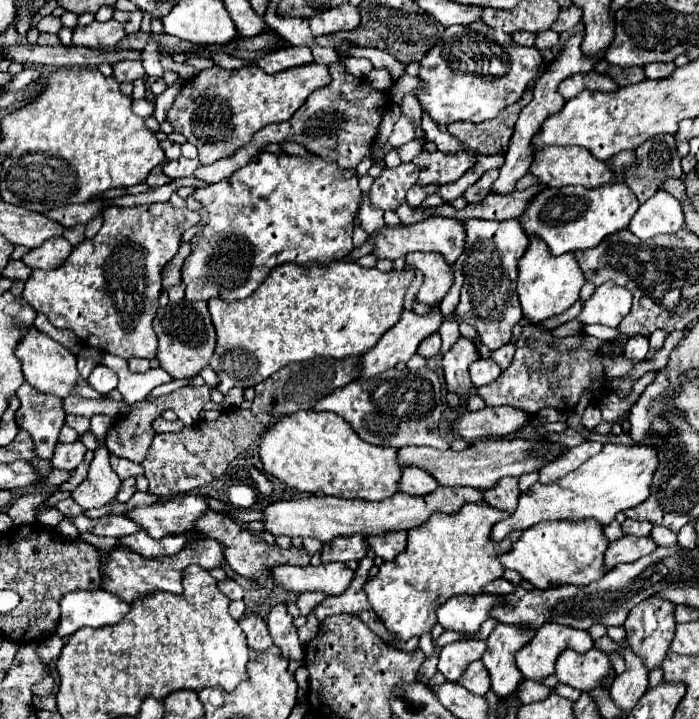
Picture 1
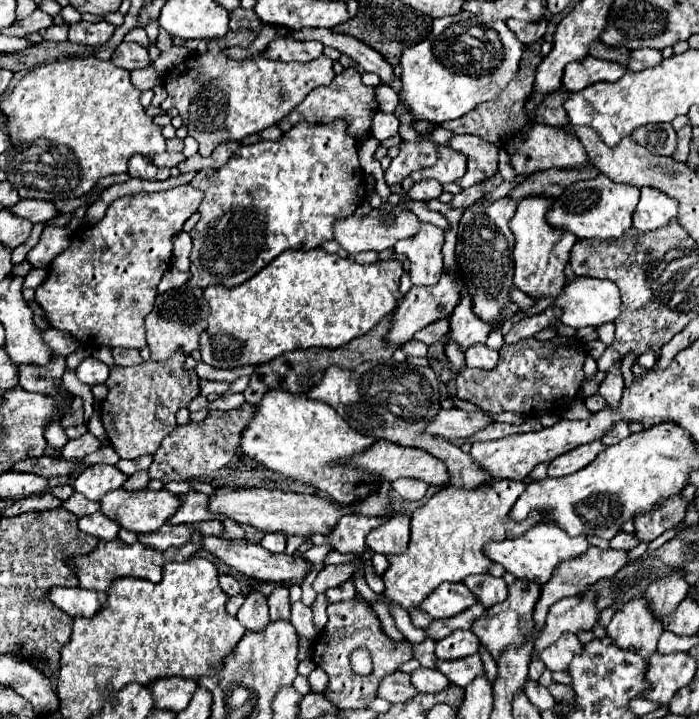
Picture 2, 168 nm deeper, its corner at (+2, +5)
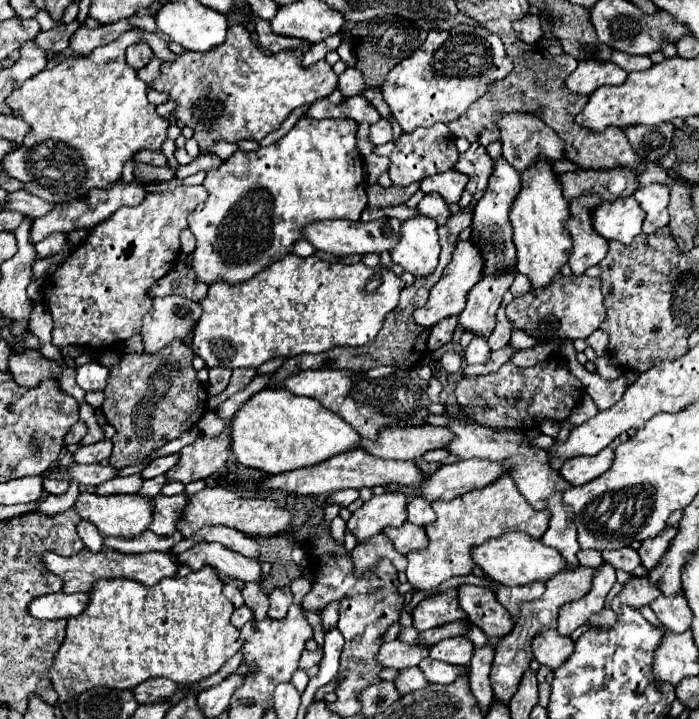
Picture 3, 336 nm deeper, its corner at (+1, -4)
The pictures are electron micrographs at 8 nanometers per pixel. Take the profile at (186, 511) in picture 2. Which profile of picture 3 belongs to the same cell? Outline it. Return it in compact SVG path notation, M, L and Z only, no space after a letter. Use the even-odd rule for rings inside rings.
M158 494L150 498L154 504L154 514L148 530L152 530L158 536L168 536L176 530L176 522L182 516L182 510L186 506L186 496L164 496Z

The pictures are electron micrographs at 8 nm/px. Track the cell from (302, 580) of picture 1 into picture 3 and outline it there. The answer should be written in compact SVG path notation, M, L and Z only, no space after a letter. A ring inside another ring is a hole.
M198 542L190 550L174 556L178 564L184 564L192 570L200 570L202 566L212 566L218 572L224 572L240 582L260 582L262 568L254 560L244 560L238 552L224 548L222 544Z

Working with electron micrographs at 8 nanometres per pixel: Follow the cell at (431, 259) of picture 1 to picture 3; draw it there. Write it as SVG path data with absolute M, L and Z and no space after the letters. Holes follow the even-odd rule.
M422 214L404 220L400 226L400 240L390 250L392 262L400 264L406 272L414 274L416 278L428 276L436 268L440 254L436 228L436 220Z

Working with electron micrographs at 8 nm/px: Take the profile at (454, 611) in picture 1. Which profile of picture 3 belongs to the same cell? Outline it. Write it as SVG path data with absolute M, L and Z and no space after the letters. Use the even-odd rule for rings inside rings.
M446 590L424 598L412 612L412 624L416 630L430 630L456 620L464 620L464 610L458 606L456 590Z

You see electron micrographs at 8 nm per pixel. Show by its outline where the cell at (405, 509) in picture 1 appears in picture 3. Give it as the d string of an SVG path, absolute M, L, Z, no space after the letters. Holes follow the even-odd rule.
M216 486L216 488L204 488L192 496L188 496L188 504L184 508L182 518L178 520L178 530L184 538L196 534L202 526L228 526L234 530L244 532L246 536L276 536L278 532L286 530L292 520L292 514L280 506L276 506L272 500L262 498L242 498L234 492Z

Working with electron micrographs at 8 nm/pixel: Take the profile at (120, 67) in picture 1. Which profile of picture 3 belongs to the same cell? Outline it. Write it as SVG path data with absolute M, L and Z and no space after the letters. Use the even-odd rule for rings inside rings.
M136 42L136 44L126 48L126 62L132 68L138 68L138 70L144 68L148 64L150 56L152 56L152 50L150 50L150 46L146 42Z

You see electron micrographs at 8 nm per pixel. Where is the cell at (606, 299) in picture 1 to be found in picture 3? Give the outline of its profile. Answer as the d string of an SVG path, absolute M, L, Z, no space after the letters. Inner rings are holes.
M556 274L554 280L544 288L530 288L524 296L514 298L506 306L506 316L514 324L514 330L522 330L528 336L540 340L546 338L588 338L604 320L604 294L600 290L600 278L590 276L564 276Z

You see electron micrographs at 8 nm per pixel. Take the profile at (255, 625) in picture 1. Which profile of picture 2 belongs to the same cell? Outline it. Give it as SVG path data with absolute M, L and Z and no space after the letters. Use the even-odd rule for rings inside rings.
M251 591L245 597L245 603L241 605L237 619L243 627L247 627L247 631L253 633L261 633L267 623L269 623L269 609L267 609L267 597L259 591Z

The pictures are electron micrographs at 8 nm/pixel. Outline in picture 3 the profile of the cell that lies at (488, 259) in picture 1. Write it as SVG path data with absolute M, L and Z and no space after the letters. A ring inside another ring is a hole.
M502 156L494 160L494 172L488 180L488 188L484 190L484 196L474 206L474 220L472 220L472 240L480 244L484 252L484 274L492 274L496 270L508 268L514 270L516 262L516 248L512 242L512 226L508 220L508 212L512 208L512 198L518 196L520 190L520 172L510 166Z

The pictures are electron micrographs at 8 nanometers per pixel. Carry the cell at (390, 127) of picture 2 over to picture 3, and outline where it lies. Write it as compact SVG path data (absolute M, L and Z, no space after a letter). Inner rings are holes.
M380 118L376 124L370 126L370 134L368 134L372 144L386 144L392 140L392 126L386 118Z

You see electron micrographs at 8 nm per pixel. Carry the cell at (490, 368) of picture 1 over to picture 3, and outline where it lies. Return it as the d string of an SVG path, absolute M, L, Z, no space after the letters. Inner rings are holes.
M476 336L468 344L468 348L464 350L464 358L466 358L468 364L484 364L484 362L488 362L488 356L490 356L490 346L480 336Z

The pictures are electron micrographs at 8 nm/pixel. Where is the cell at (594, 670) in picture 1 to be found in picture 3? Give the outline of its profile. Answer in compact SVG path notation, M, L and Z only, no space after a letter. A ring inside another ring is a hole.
M554 628L542 630L532 640L534 658L540 664L550 666L552 670L556 670L560 664L564 664L564 660L572 654L572 648L574 648L574 642L568 636L560 636Z

